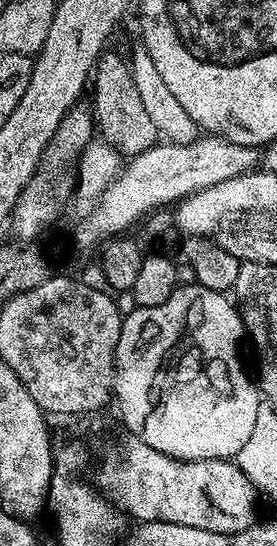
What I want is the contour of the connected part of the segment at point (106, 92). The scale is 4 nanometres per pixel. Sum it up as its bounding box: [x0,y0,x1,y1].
[91,51,160,158]

